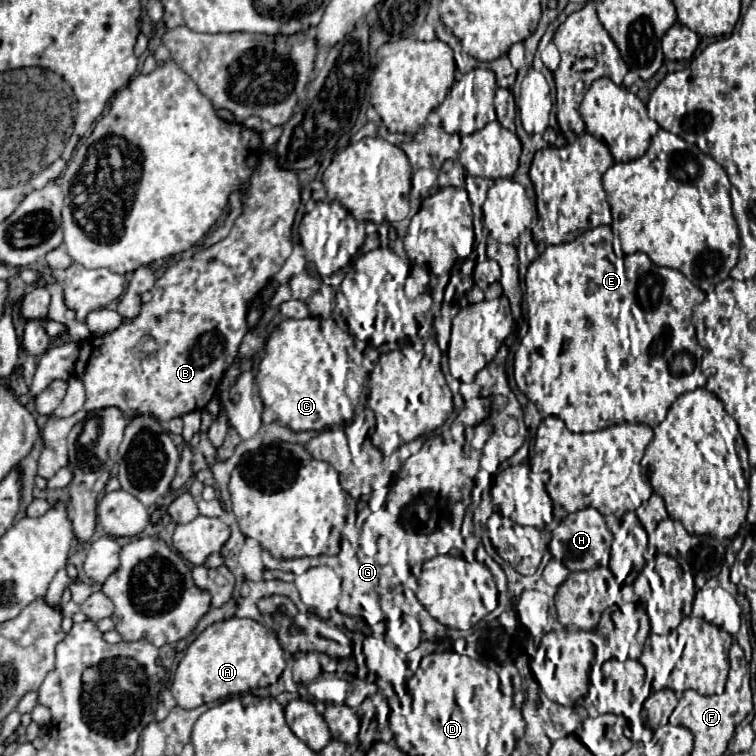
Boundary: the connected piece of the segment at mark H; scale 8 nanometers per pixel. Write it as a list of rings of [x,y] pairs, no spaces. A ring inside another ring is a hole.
[[[583,508],[579,512],[567,514],[567,518],[553,530],[553,540],[549,544],[549,550],[553,554],[555,560],[563,562],[571,572],[575,570],[591,570],[595,566],[599,566],[603,554],[609,554],[609,540],[613,536],[607,532],[605,526],[605,518],[595,510],[595,508]],[[605,534],[607,534],[607,542],[605,542]]]

